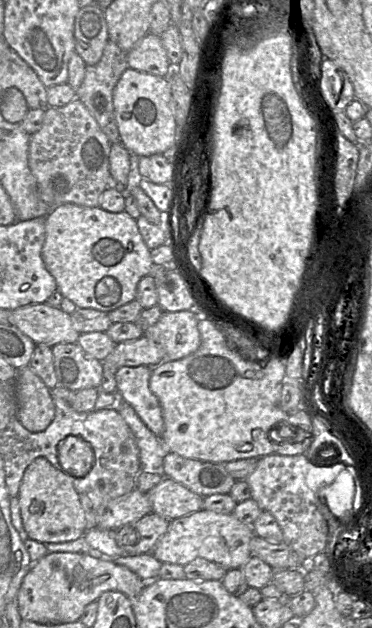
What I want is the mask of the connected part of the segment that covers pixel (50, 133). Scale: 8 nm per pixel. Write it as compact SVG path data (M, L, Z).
M76 97L63 107L45 109L43 125L29 142L28 163L41 192L41 198L52 208L62 204L99 207L100 196L107 188L116 188L117 182L109 171L111 143L86 106Z

